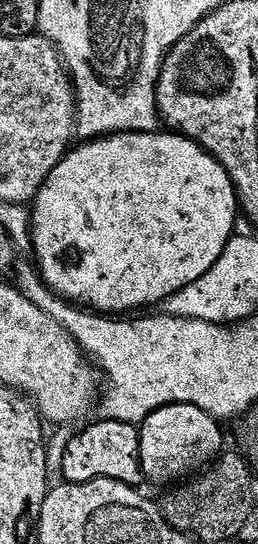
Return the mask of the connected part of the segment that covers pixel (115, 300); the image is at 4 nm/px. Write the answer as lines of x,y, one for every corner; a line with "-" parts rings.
127,131
121,135
105,135
103,139
90,139
81,142
81,147
73,146
67,155
58,161
58,165
46,177
46,181
38,189
35,199
30,204
32,245
35,251
35,264
39,268
41,278
53,294
60,295
73,305
109,317
120,317
125,313
136,313
139,307
152,309
163,304
174,293
178,293
186,285
198,281
202,273
206,273
222,257
222,249
231,241
238,219
238,200
226,169
210,153
206,153
192,139
179,133
163,133
156,131

